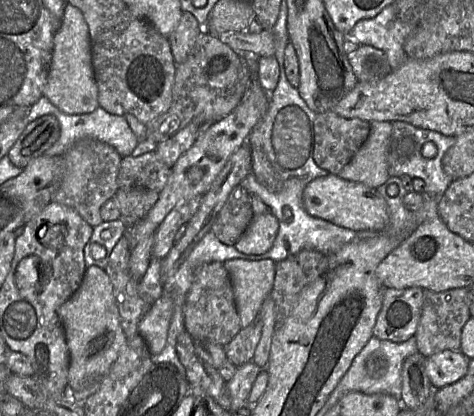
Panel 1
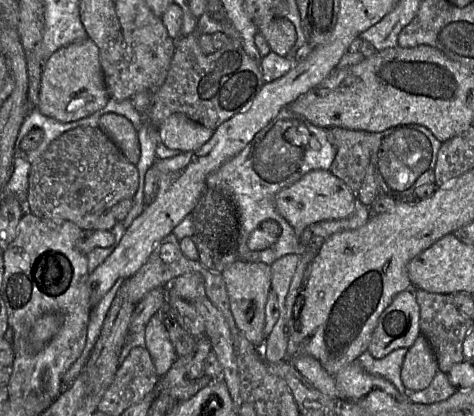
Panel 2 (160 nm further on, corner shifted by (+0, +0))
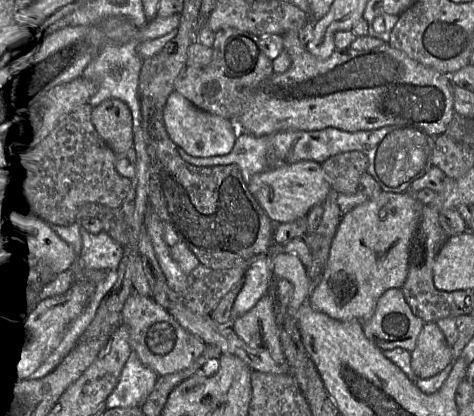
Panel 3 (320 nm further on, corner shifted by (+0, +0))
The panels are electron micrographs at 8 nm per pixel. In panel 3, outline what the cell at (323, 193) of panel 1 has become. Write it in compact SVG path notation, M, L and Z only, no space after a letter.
M302 160L272 171L256 173L247 180L249 191L267 216L276 223L286 223L307 216L313 206L322 204L332 189L322 165Z

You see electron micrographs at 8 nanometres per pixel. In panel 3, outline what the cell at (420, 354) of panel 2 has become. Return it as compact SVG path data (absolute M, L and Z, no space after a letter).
M424 323L416 347L411 352L411 368L418 378L430 378L441 372L452 361L452 353L446 338L436 323Z

